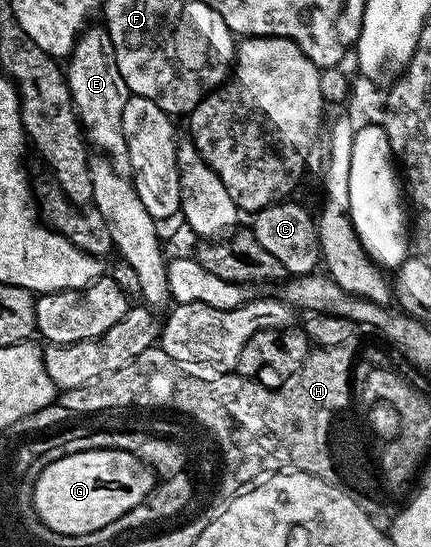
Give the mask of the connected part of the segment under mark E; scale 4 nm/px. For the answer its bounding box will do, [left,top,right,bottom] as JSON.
[64,26,130,172]

